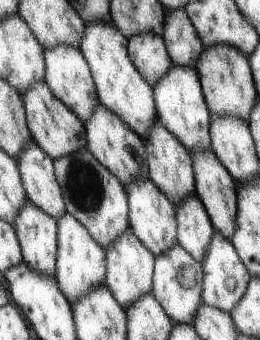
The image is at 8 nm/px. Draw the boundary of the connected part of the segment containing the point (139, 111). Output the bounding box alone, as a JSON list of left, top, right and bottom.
[80,22,158,141]

